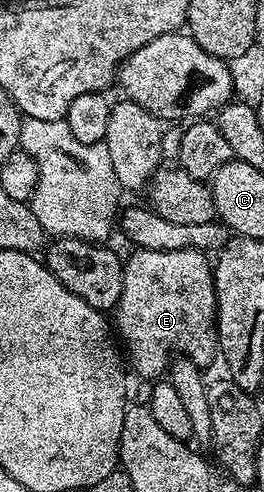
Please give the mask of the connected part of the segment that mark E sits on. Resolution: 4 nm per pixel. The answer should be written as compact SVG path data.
M134 248L131 253L122 266L120 302L112 310L113 327L119 337L126 339L124 352L129 367L131 364L144 379L154 382L167 375L175 354L187 356L199 366L216 360L219 355L218 303L211 257L196 248Z

